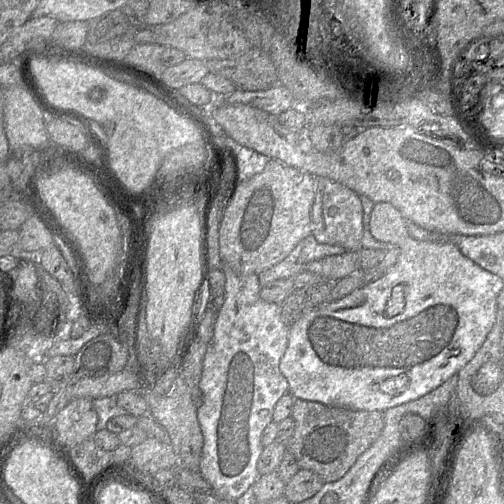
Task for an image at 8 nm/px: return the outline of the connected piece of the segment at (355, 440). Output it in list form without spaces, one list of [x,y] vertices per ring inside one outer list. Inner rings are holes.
[[[294,398],[290,417],[294,420],[295,429],[293,436],[285,444],[286,451],[293,454],[300,469],[314,472],[324,483],[334,482],[342,478],[357,458],[377,440],[384,427],[383,412],[333,407],[299,398]]]

